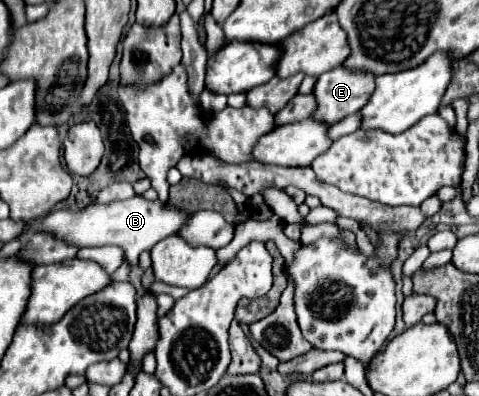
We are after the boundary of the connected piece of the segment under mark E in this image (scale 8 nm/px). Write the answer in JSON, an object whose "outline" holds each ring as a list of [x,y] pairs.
{"outline":[[[343,67],[323,73],[313,89],[317,109],[313,119],[333,125],[347,115],[357,113],[371,97],[375,89],[375,77],[369,73],[355,73]]]}

